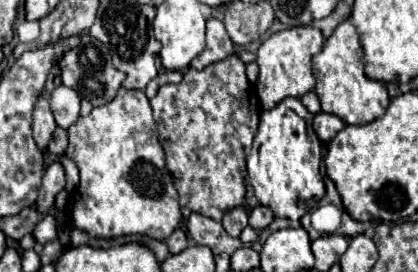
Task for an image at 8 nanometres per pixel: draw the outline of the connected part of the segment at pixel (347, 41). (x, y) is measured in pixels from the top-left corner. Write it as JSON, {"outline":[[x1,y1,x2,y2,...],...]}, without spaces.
{"outline":[[344,21,326,39,324,49,312,57,312,71,316,77,316,95,324,113,338,115,348,125,364,125,384,115,390,97,382,81,374,81,364,73,364,51,360,47,358,31,350,21]]}

